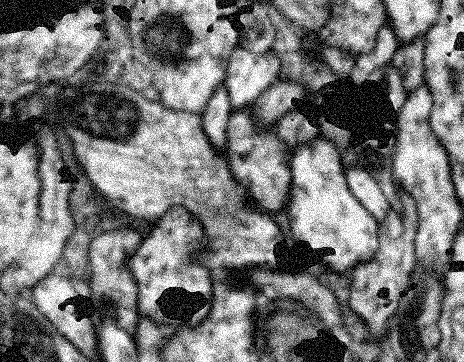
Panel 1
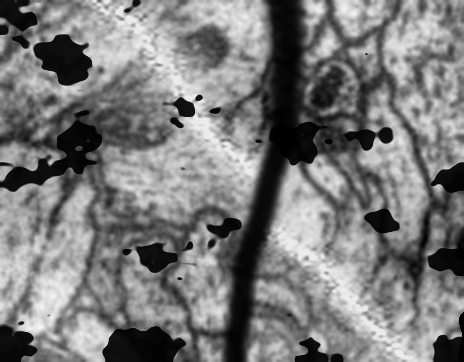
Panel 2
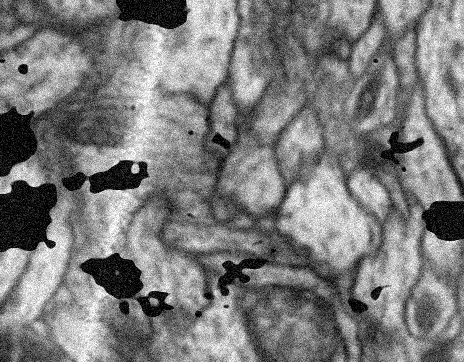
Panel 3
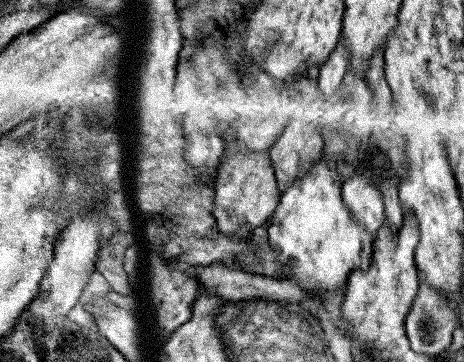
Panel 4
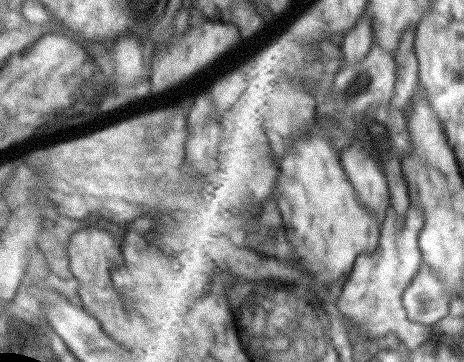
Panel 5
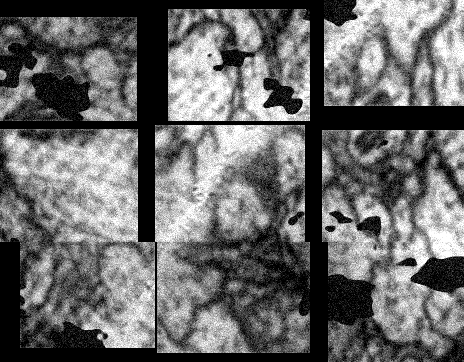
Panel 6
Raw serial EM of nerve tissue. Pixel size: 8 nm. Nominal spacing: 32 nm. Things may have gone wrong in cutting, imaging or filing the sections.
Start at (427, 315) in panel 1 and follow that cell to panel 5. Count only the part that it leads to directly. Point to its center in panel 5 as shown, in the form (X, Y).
(429, 306)

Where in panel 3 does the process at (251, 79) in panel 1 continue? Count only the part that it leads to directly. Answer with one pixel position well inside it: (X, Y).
(248, 86)

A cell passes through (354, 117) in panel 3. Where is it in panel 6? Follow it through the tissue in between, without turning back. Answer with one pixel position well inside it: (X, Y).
(373, 141)

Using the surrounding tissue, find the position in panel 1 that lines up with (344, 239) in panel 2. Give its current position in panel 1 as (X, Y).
(382, 259)

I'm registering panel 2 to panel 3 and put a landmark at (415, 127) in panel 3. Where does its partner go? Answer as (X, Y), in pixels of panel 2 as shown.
(380, 120)

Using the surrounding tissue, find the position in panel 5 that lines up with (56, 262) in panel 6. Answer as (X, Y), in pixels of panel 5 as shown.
(22, 252)

